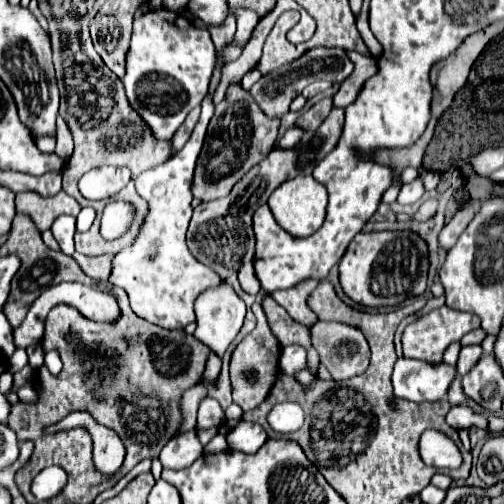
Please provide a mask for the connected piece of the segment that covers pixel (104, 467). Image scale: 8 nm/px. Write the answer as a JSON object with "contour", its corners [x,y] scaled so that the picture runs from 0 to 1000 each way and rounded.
{"contour":[[[163,815],[139,819],[131,831],[115,835],[115,843],[99,843],[95,851],[87,851],[87,859],[115,859],[115,855],[151,851],[151,847],[163,847],[183,867],[183,915],[187,915],[190,935],[206,942],[230,938],[246,915],[250,891],[238,887],[238,867],[222,851],[194,843],[183,831],[183,823],[163,819]]]}

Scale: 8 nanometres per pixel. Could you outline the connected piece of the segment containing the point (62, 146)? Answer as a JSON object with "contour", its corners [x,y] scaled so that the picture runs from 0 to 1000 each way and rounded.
{"contour":[[[115,232],[115,268],[111,268],[111,304],[131,319],[135,308],[143,308],[143,268],[135,248],[123,232]]]}

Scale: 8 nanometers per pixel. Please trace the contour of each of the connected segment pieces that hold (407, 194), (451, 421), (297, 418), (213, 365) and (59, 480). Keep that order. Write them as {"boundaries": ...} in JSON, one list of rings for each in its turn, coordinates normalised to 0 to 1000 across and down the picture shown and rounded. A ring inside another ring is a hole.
{"boundaries":[[[[829,351],[829,355],[821,355],[817,363],[798,367],[794,387],[790,387],[790,403],[798,403],[798,407],[817,407],[817,403],[825,403],[837,387],[841,387],[841,371],[837,371],[837,359],[833,359],[833,351]]],[[[901,804],[893,815],[889,815],[889,827],[885,827],[889,843],[901,847],[901,851],[913,851],[913,847],[933,847],[933,843],[944,843],[960,855],[968,855],[968,835],[960,823],[944,823],[937,819],[933,808],[925,804]]],[[[556,800],[544,804],[544,812],[532,819],[532,839],[552,859],[579,859],[599,847],[603,823],[587,800]]],[[[417,700],[413,708],[413,720],[409,720],[409,732],[405,732],[405,748],[401,748],[401,760],[405,764],[417,764],[421,756],[429,756],[437,744],[437,708]]],[[[99,923],[91,931],[83,931],[67,954],[63,954],[63,978],[87,994],[99,990],[107,982],[115,982],[123,974],[123,966],[133,958],[133,940],[123,927]]]]}

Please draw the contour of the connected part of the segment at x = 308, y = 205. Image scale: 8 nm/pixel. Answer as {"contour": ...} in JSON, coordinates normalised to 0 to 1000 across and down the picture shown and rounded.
{"contour":[[[587,351],[587,355],[571,355],[563,359],[532,395],[536,419],[548,435],[548,442],[575,466],[583,470],[611,470],[623,458],[635,454],[635,446],[643,442],[643,427],[647,427],[647,371],[635,367],[631,359],[623,359],[619,351]]]}

